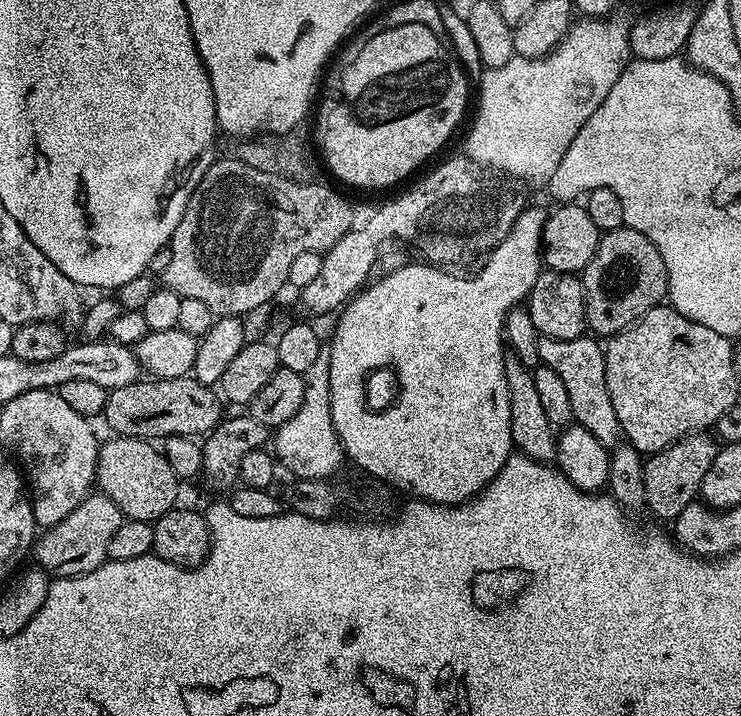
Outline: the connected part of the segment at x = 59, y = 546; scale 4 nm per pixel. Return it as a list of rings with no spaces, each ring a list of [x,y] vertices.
[[[89,494],[76,509],[71,510],[62,521],[52,527],[45,527],[34,544],[35,563],[48,573],[49,577],[81,576],[93,572],[109,559],[107,546],[117,533],[126,517],[110,498],[103,494]]]

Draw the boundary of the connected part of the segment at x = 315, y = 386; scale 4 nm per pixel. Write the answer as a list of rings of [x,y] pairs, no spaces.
[[[306,376],[306,394],[302,398],[302,406],[298,408],[298,414],[290,418],[290,422],[275,429],[274,444],[275,440],[274,455],[283,467],[285,464],[293,472],[293,477],[322,480],[339,470],[340,463],[345,463],[346,457],[330,414],[330,376]]]

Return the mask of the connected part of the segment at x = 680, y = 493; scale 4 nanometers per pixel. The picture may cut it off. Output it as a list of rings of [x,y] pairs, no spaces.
[[[692,433],[684,436],[668,448],[651,453],[644,463],[643,490],[647,511],[652,511],[660,520],[674,522],[686,506],[693,503],[700,491],[700,484],[714,462],[717,441],[707,433]]]

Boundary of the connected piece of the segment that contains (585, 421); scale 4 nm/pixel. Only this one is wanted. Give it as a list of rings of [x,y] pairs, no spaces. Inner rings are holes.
[[[585,334],[573,340],[559,340],[549,336],[541,336],[538,342],[538,354],[543,367],[554,370],[562,383],[566,385],[566,391],[570,393],[570,410],[572,419],[580,424],[598,442],[606,446],[615,446],[621,443],[622,433],[618,414],[614,414],[614,405],[610,402],[610,390],[606,390],[606,362],[604,361],[604,349],[593,339]]]

